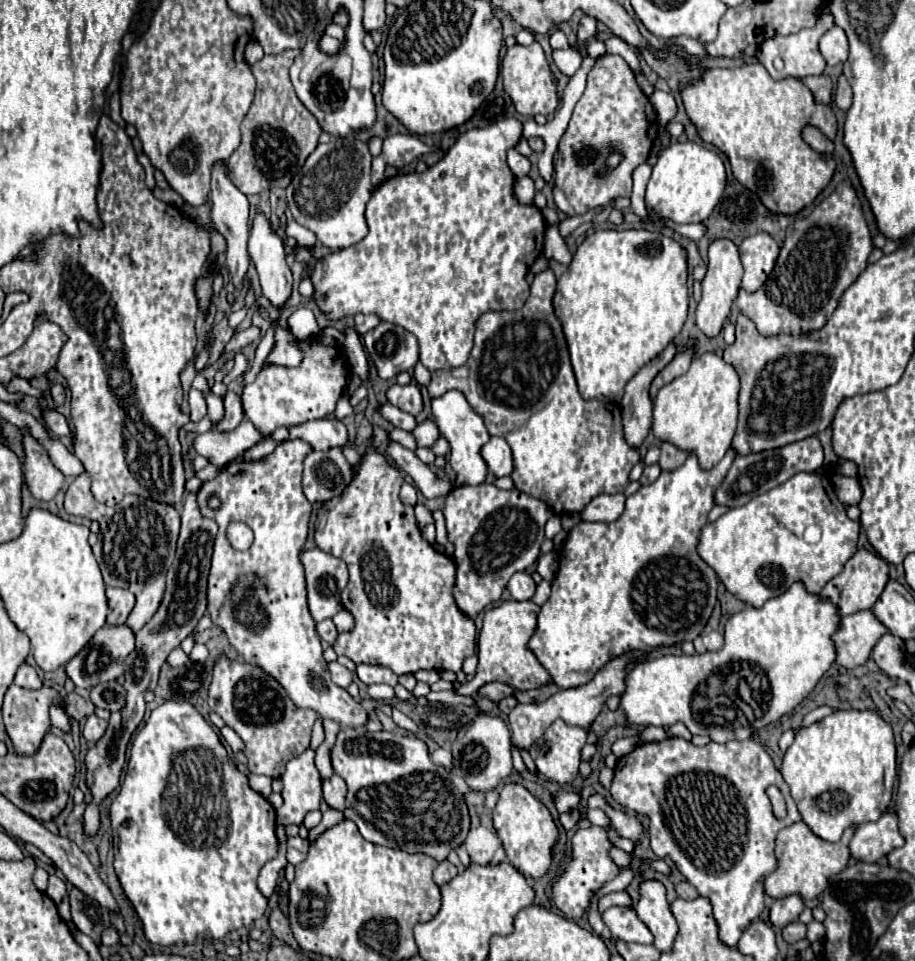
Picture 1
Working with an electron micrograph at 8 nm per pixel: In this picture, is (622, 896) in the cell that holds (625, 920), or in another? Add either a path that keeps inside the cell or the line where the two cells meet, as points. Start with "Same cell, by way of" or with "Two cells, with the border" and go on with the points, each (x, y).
Two cells, with the border (602, 914), (611, 907), (626, 907), (627, 909), (634, 910)

